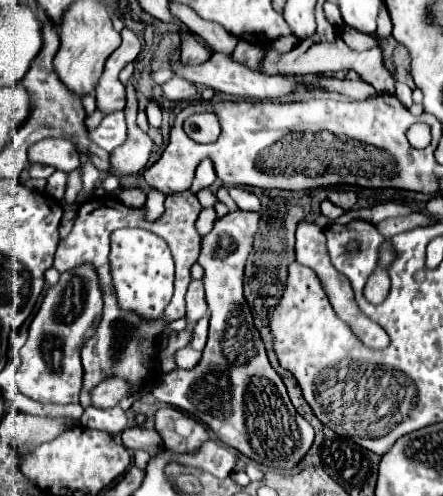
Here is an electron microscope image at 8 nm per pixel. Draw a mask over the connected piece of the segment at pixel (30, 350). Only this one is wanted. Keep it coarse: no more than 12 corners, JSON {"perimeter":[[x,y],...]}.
{"perimeter":[[93,266],[49,286],[21,348],[17,388],[79,402],[79,350],[103,300]]}

